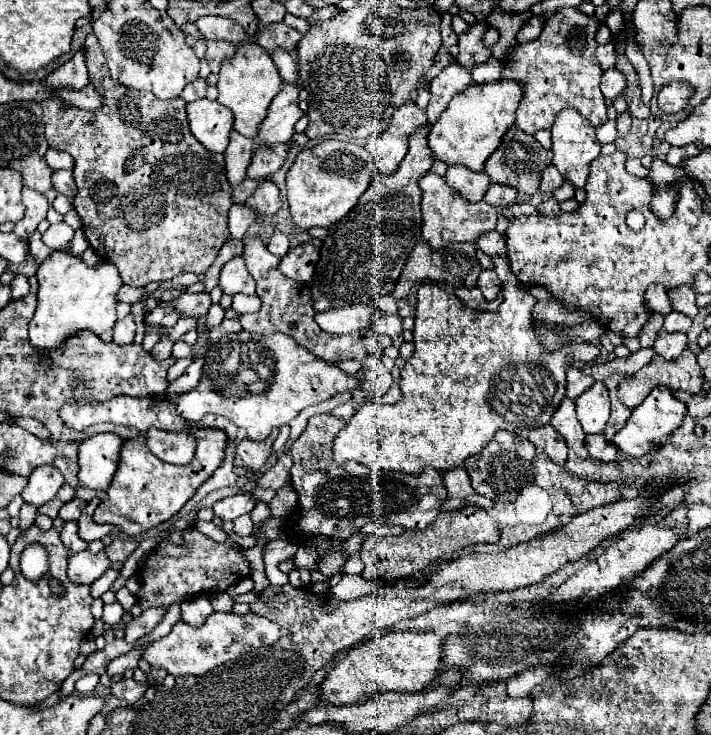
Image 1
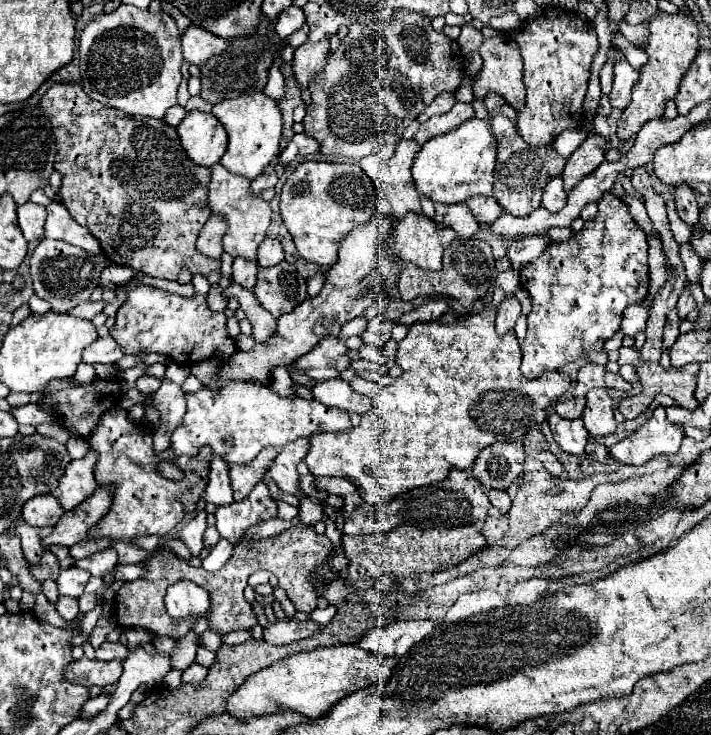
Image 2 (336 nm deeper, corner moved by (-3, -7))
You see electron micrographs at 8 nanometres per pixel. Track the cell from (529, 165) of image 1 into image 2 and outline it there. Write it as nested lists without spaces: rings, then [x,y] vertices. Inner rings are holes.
[[[497,115],[491,119],[491,131],[497,139],[497,165],[495,165],[495,185],[493,197],[499,205],[517,217],[531,215],[537,207],[541,207],[541,193],[549,177],[561,175],[565,167],[565,159],[553,147],[529,147],[519,135],[513,121],[505,115]]]

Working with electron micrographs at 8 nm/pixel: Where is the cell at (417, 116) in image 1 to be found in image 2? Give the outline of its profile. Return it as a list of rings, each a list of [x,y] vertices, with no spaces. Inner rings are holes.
[[[401,139],[397,143],[395,155],[389,161],[379,159],[377,155],[369,155],[359,161],[359,167],[363,171],[367,171],[367,175],[373,179],[373,187],[377,187],[377,209],[375,209],[374,215],[395,215],[399,219],[407,211],[421,213],[419,191],[411,177],[411,167],[413,167],[413,161],[415,161],[415,155],[419,149],[421,147],[415,143],[415,139]]]

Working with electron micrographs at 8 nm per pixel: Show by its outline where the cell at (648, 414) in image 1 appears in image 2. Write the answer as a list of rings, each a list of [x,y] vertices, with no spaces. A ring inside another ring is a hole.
[[[657,407],[649,421],[641,425],[633,435],[613,445],[609,455],[625,465],[643,465],[655,455],[677,453],[684,437],[681,425],[667,419],[665,407]]]

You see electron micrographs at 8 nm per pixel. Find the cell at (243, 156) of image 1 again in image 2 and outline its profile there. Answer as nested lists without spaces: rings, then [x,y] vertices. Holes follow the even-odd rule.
[[[211,215],[207,219],[207,223],[203,225],[203,229],[199,233],[199,239],[197,239],[199,251],[207,257],[219,259],[221,253],[223,253],[221,241],[223,241],[223,235],[225,235],[227,227],[229,225],[227,225],[227,219],[223,215]]]

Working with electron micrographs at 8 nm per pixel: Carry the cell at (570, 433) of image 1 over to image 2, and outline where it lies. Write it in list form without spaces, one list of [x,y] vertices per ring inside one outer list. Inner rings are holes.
[[[553,413],[549,417],[549,425],[553,431],[553,439],[563,451],[573,453],[573,455],[585,455],[589,433],[585,431],[581,419],[563,419]]]

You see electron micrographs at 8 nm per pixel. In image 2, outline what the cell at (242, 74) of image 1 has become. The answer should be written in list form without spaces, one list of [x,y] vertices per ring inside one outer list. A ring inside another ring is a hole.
[[[263,91],[241,93],[235,99],[225,99],[213,105],[213,115],[225,125],[229,135],[229,147],[221,157],[221,163],[247,179],[255,179],[271,161],[277,159],[281,147],[281,131],[283,131],[283,117],[277,103],[267,97]]]

